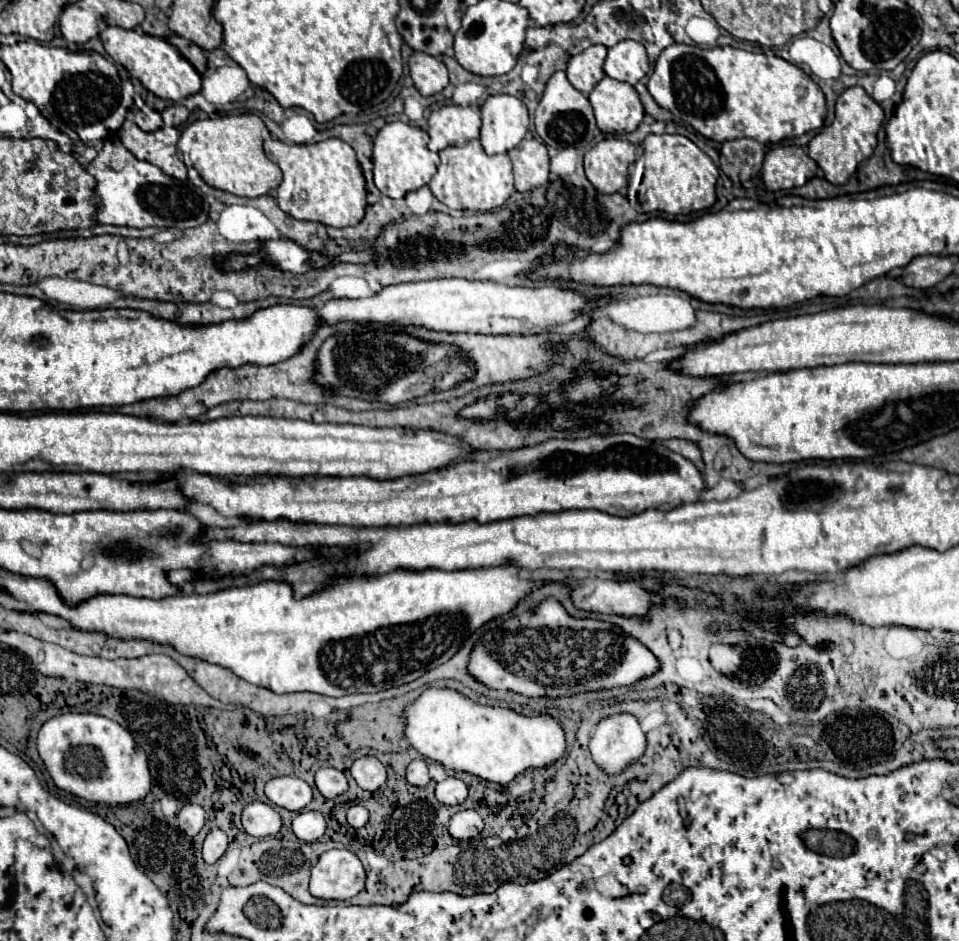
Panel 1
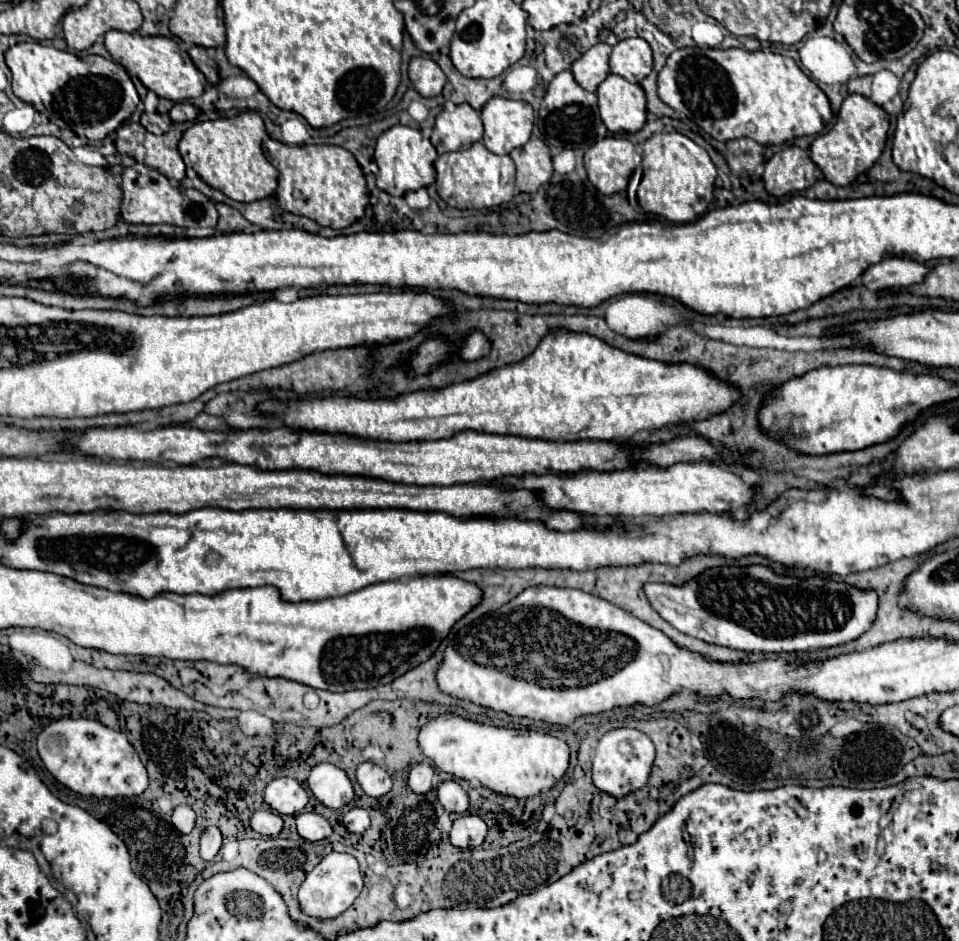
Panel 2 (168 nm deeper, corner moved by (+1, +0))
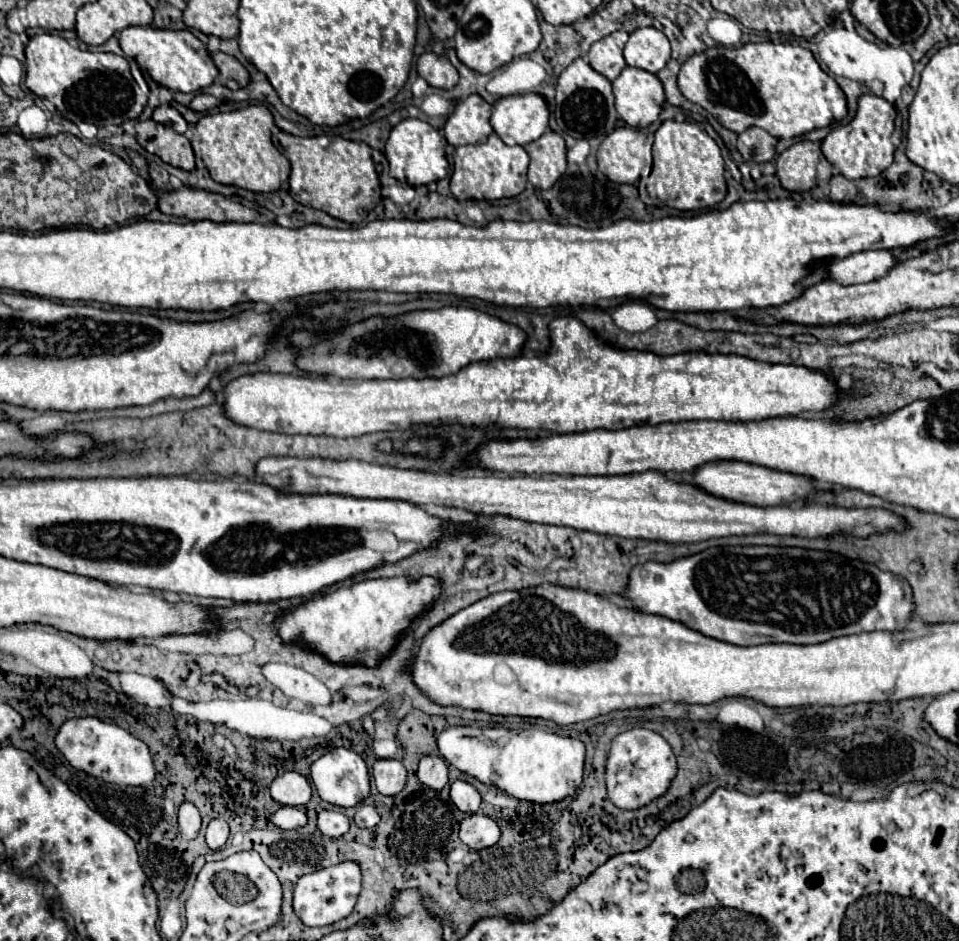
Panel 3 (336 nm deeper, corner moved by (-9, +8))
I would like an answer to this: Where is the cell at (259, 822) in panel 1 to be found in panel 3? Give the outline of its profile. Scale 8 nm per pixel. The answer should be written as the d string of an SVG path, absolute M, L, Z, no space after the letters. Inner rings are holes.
M279 807L271 821L281 829L299 829L307 823L307 813L301 807Z

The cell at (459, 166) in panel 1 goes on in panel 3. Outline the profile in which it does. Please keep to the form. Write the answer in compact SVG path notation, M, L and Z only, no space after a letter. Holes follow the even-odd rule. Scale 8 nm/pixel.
M495 133L489 135L483 145L461 145L453 157L453 175L451 175L451 193L457 201L487 199L497 201L505 197L515 197L525 191L527 183L529 155L521 145L505 145Z

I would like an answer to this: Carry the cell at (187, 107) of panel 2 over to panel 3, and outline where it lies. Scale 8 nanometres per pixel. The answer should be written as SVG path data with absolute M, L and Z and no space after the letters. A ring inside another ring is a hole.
M207 93L195 95L193 101L189 103L189 107L191 107L193 111L213 111L217 105L219 105L219 101L217 101L213 95L207 95Z

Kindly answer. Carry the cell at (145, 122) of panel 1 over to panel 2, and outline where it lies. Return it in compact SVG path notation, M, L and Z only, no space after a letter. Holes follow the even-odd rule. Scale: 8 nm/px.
M159 113L142 114L140 124L155 135L162 135L170 130L170 123Z

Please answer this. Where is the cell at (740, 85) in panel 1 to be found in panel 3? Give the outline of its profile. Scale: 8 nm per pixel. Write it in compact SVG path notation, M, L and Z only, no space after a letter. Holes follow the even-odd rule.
M747 43L737 49L713 47L695 53L681 67L679 89L689 101L705 107L723 127L735 133L761 127L777 139L805 135L833 123L829 101L839 103L837 121L847 115L845 93L835 79L819 67L809 49L789 43Z

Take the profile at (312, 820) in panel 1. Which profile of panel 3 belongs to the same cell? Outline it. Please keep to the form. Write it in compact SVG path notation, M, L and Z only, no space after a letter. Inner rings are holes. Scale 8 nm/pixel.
M321 811L317 825L319 831L327 837L341 837L349 831L349 819L337 811Z

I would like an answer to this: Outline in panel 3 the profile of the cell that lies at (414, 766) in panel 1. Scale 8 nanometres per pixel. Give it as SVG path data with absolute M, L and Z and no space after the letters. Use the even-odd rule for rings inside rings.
M423 757L419 761L417 777L429 789L441 791L447 785L447 763L441 757Z

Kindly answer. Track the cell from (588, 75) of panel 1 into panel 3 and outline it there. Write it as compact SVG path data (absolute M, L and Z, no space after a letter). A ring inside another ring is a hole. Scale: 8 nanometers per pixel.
M615 31L615 33L599 39L597 43L593 43L589 49L589 55L587 55L589 65L597 73L601 73L613 81L627 67L627 63L623 59L623 47L625 47L627 39L629 39L627 31Z

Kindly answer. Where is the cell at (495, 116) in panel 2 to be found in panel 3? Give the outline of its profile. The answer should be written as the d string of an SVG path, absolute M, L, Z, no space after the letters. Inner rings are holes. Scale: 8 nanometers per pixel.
M537 93L509 95L493 105L491 125L503 143L527 145L537 141L549 127L549 109Z

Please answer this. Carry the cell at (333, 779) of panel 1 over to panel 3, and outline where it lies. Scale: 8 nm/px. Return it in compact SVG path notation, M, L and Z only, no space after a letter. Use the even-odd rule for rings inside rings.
M337 747L311 765L311 779L323 801L339 807L355 807L369 797L369 771L365 761L351 749Z

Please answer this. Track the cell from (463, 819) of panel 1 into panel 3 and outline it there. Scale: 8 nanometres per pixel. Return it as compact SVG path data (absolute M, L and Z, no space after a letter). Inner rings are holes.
M475 813L475 815L469 815L467 819L463 819L459 837L465 845L479 851L479 849L487 849L487 847L497 845L499 827L491 817Z

